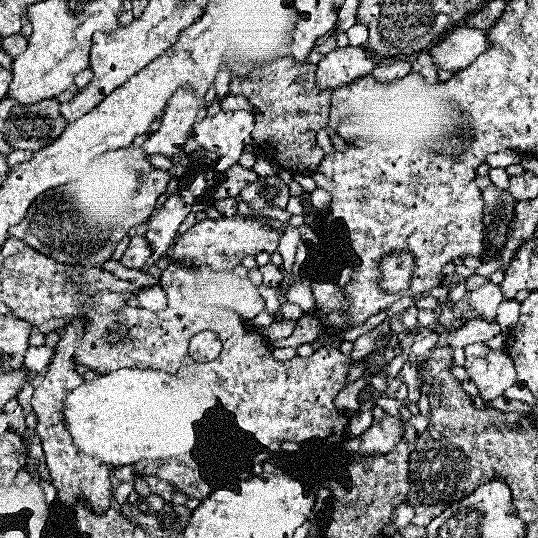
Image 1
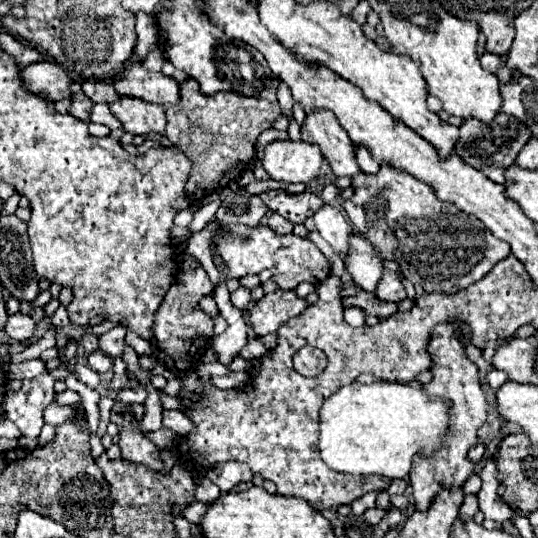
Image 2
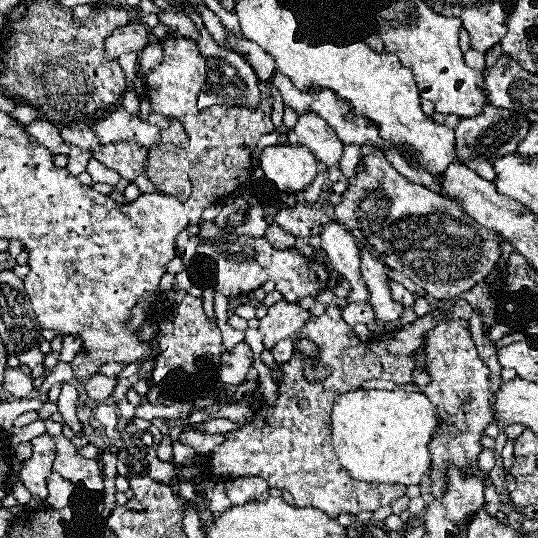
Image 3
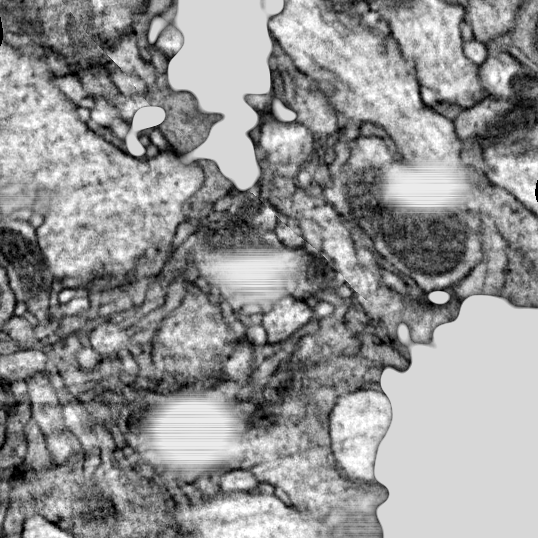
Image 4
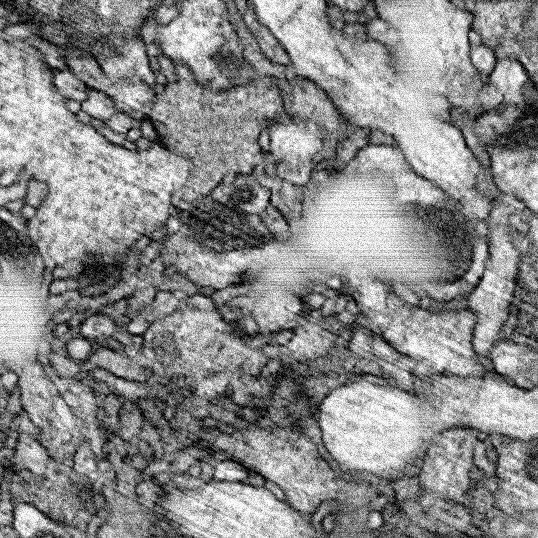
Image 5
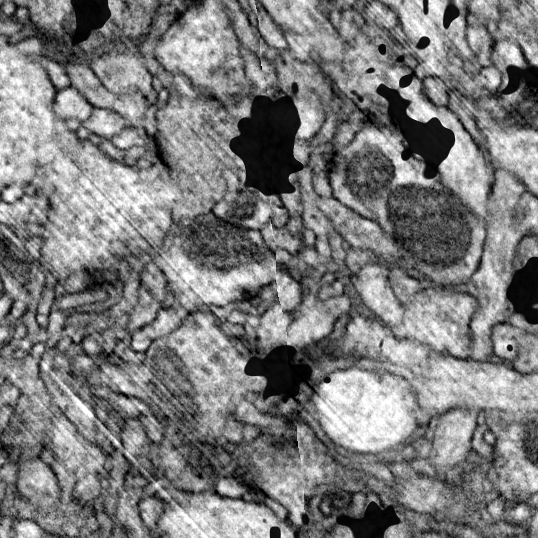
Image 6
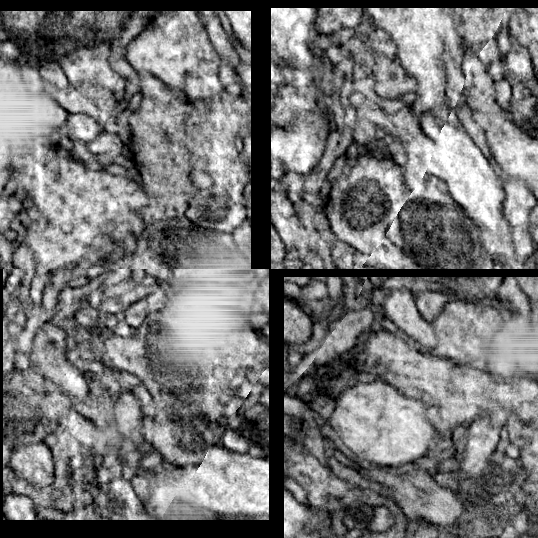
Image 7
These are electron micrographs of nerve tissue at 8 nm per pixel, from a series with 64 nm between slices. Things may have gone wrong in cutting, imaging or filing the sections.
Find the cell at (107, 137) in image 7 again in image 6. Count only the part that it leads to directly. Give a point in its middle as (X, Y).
(130, 137)

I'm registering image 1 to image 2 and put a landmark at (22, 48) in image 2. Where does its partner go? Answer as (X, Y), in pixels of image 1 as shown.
(473, 16)

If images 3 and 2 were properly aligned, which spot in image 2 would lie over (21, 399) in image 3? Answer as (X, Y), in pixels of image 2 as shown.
(16, 341)

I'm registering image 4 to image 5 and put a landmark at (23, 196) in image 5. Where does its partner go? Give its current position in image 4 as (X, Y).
(32, 205)

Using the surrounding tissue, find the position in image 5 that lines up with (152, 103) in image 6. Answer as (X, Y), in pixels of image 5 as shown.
(150, 86)

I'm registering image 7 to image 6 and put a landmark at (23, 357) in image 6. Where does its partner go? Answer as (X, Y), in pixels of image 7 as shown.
(17, 331)

